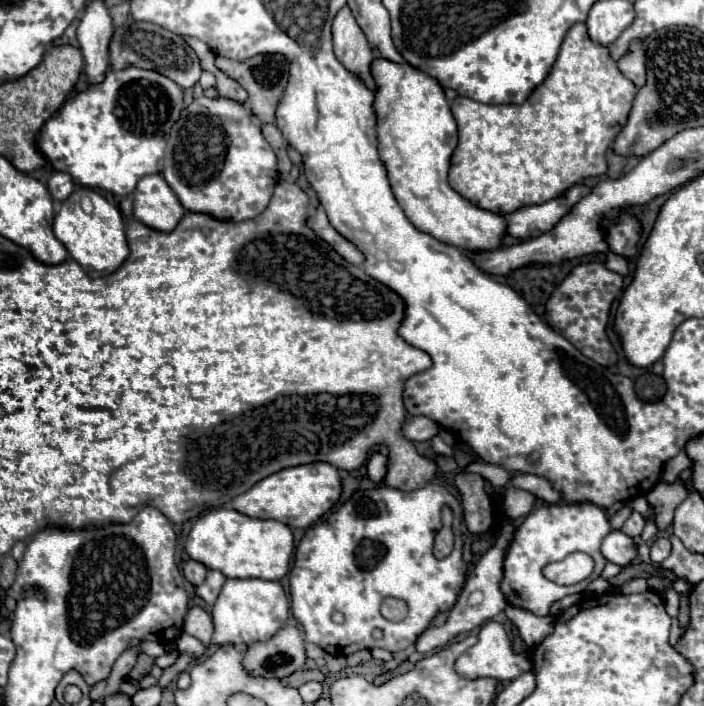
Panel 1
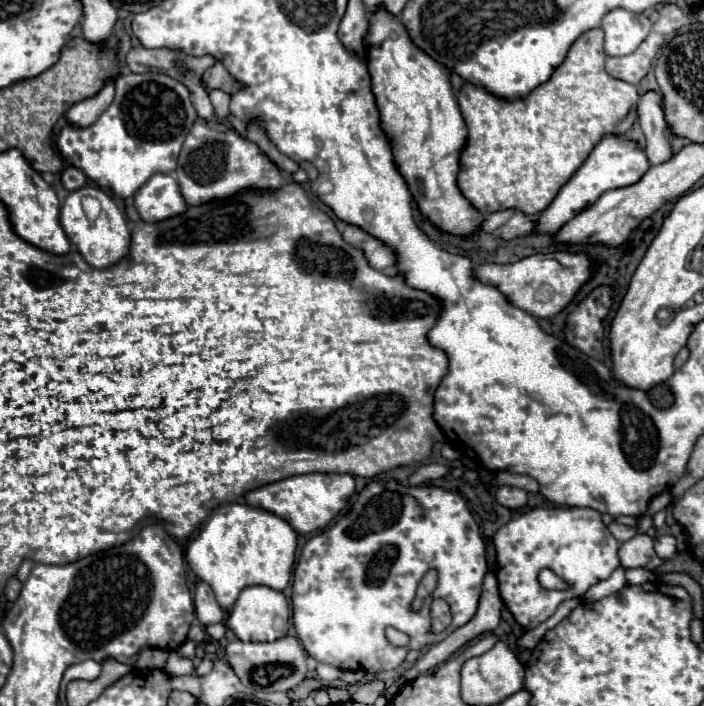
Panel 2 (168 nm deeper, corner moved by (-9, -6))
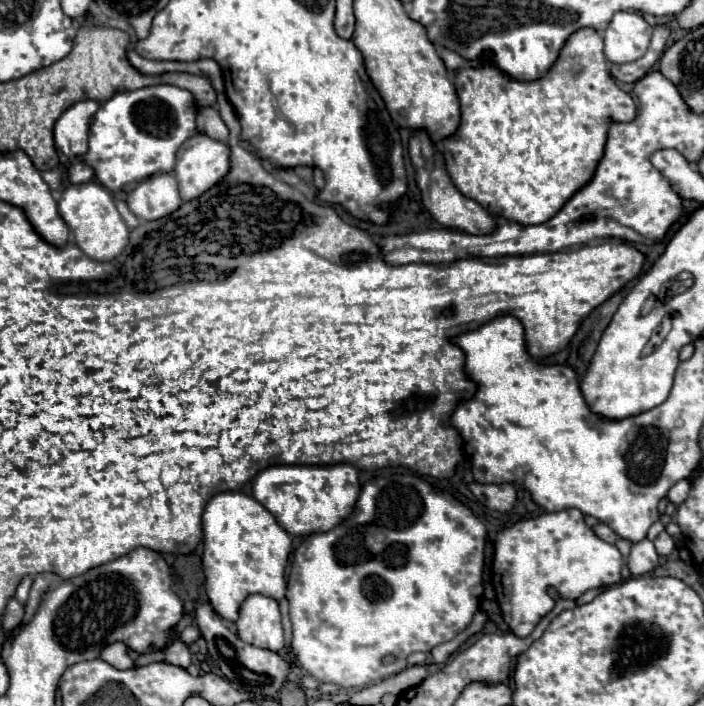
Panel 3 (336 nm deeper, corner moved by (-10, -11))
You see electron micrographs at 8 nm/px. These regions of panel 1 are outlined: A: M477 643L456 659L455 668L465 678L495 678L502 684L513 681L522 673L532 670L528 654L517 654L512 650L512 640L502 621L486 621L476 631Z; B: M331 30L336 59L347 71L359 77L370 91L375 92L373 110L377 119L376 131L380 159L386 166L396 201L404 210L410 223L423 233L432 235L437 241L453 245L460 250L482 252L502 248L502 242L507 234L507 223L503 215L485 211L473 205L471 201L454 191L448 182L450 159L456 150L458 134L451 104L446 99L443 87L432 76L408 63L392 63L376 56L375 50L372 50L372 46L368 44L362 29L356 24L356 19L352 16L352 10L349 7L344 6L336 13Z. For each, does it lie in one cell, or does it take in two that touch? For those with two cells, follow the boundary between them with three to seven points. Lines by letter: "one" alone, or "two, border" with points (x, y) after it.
A: one
B: two, border (376, 56), (370, 65), (371, 74), (376, 85), (375, 92)

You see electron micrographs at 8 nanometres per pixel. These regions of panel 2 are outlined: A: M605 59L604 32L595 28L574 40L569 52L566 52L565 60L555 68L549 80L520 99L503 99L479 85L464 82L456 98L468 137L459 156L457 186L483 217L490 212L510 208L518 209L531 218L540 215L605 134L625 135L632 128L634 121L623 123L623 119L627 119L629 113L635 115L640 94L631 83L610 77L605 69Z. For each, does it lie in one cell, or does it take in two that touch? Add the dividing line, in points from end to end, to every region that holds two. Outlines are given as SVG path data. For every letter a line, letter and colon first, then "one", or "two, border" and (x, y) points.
A: one

